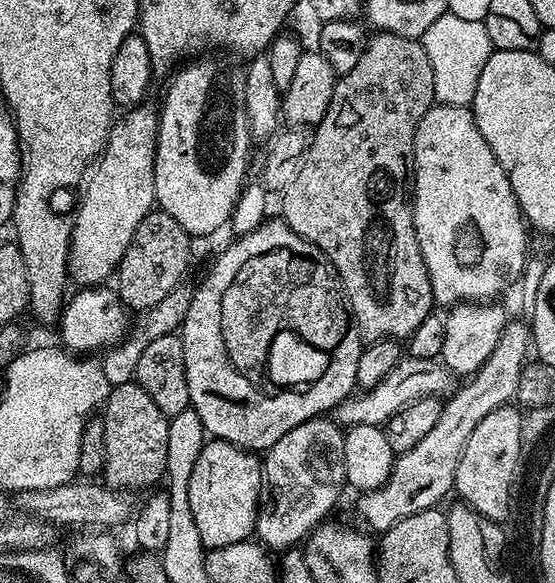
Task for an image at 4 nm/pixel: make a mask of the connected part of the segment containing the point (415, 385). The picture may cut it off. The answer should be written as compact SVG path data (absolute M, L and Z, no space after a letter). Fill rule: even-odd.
M407 355L396 366L392 366L392 370L388 370L388 374L384 374L384 378L376 382L376 386L351 394L340 401L336 409L336 419L346 428L357 424L385 426L400 410L420 398L445 397L451 391L450 380L452 381L452 373L445 364L438 360L425 360Z

